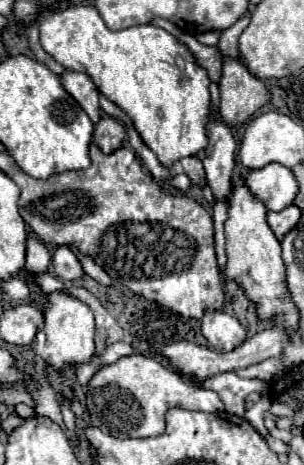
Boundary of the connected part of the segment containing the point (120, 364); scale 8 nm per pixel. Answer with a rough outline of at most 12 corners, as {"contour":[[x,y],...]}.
{"contour":[[141,353],[101,367],[87,411],[103,433],[161,435],[171,407],[223,411],[215,391]]}

